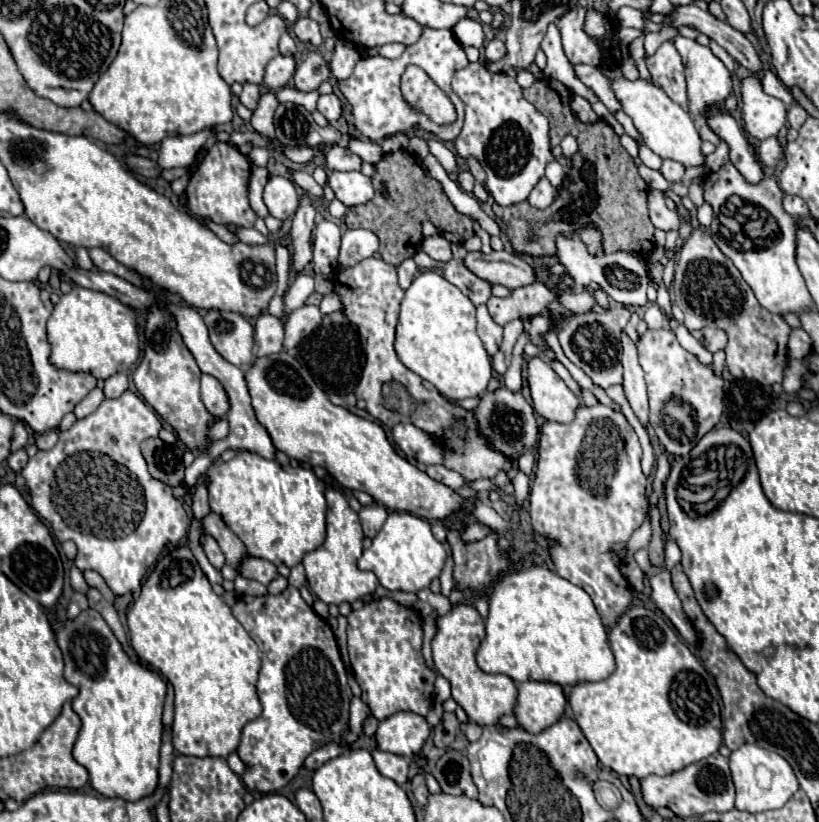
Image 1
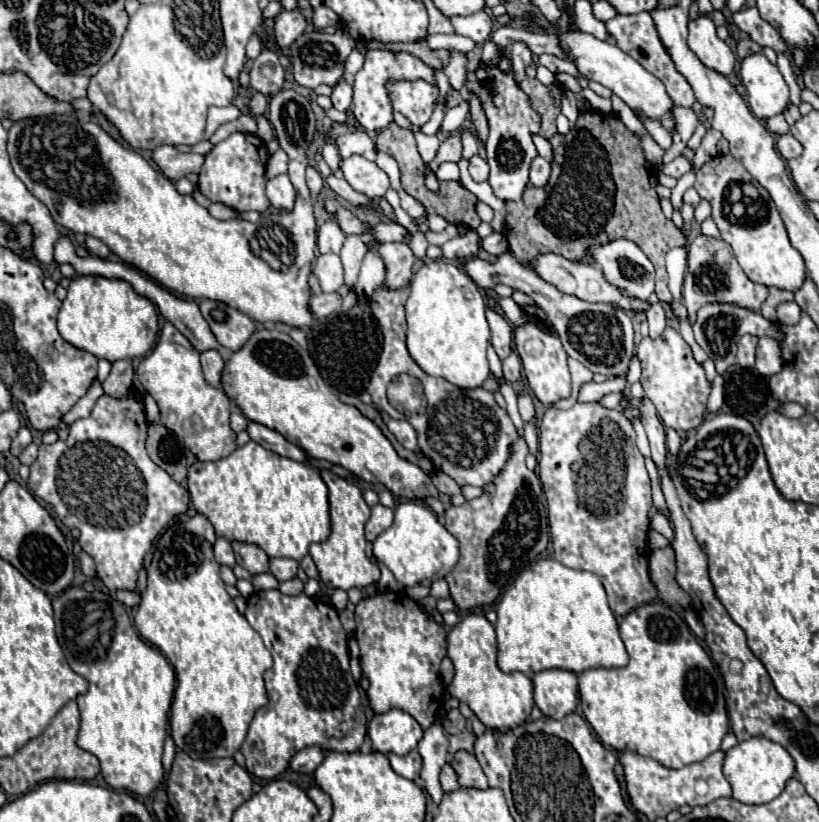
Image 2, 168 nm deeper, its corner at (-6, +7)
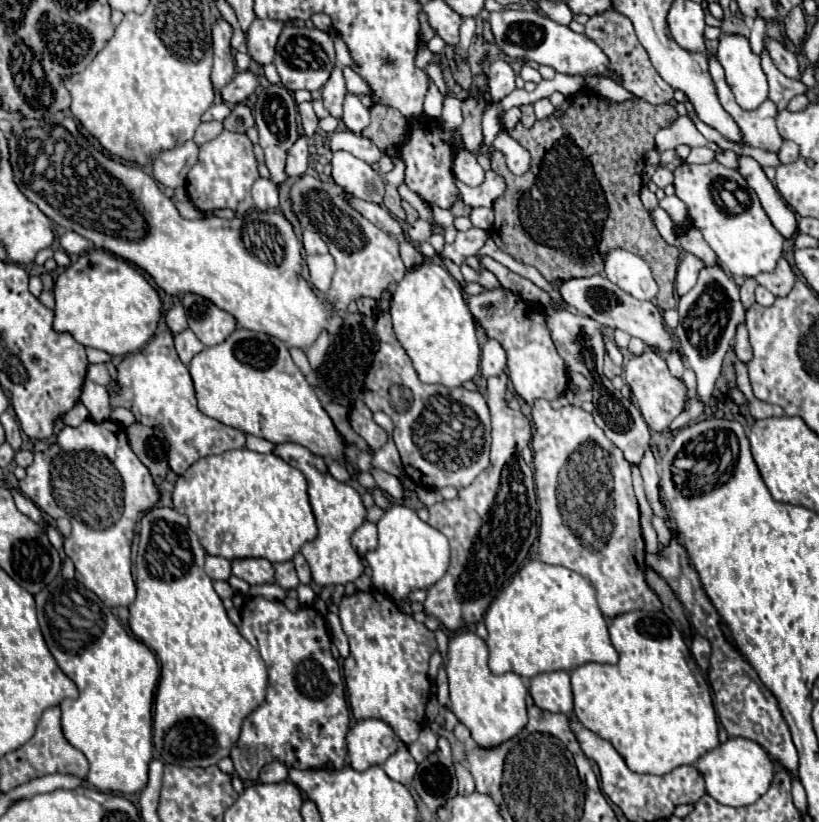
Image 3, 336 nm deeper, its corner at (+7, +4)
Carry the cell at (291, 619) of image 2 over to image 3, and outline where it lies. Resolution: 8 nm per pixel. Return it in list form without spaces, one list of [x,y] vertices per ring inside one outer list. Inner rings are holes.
[[[251,598],[241,610],[241,636],[257,646],[269,670],[269,690],[265,702],[253,710],[241,728],[241,736],[231,750],[235,772],[241,780],[257,780],[261,768],[273,760],[297,770],[317,770],[317,766],[341,770],[347,758],[345,736],[349,730],[349,708],[345,702],[345,686],[341,680],[339,662],[331,654],[331,638],[325,628],[325,618],[315,608],[291,612],[279,600]]]

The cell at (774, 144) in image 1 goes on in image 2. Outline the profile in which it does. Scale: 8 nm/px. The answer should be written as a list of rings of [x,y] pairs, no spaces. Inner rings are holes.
[[[784,133],[784,135],[778,137],[776,149],[780,151],[780,155],[782,155],[786,161],[792,159],[792,157],[798,157],[798,155],[802,153],[802,145],[800,145],[790,133]]]

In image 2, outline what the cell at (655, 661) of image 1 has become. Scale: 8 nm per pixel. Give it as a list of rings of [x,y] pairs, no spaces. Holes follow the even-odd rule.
[[[644,603],[622,619],[620,637],[630,655],[626,667],[590,669],[580,675],[582,713],[596,731],[600,743],[616,751],[632,749],[638,755],[650,757],[672,769],[702,761],[710,753],[718,751],[722,737],[730,731],[722,675],[696,637],[690,633],[682,615],[662,603]]]

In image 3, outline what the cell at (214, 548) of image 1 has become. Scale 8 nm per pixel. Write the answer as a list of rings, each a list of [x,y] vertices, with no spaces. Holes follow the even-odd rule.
[[[207,556],[205,558],[205,574],[211,580],[229,580],[231,576],[231,562],[221,556]]]

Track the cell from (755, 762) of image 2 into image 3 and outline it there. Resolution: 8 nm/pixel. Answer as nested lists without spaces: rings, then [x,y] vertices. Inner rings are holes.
[[[729,738],[727,742],[719,744],[717,748],[705,752],[697,760],[697,770],[705,780],[705,790],[713,796],[719,804],[725,806],[749,806],[757,802],[769,788],[775,768],[771,756],[753,740],[747,738]]]

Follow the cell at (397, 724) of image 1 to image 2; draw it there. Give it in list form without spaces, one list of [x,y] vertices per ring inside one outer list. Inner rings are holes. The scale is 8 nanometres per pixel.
[[[390,709],[386,713],[374,715],[368,725],[372,749],[378,753],[394,751],[396,755],[406,755],[416,749],[422,735],[424,731],[418,721],[402,709]]]

